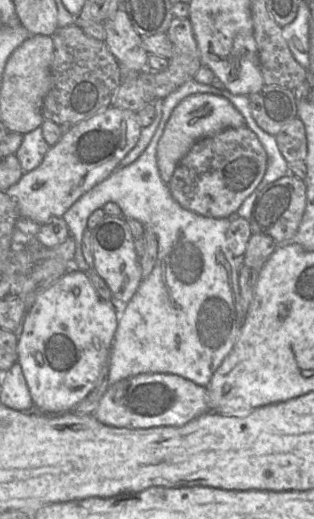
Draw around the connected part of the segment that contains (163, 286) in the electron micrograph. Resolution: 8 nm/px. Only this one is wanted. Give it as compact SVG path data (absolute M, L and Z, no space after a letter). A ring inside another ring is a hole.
M190 79L161 100L162 117L160 123L142 154L129 165L118 167L106 179L83 194L64 213L62 218L67 223L70 236L76 243L72 267L83 272L93 271L90 270L81 250L82 236L87 229L87 220L96 209L102 208L108 202L118 204L122 211L121 216L124 218L134 218L143 224L144 229L151 229L158 241L158 254L152 272L142 280L136 293L127 303L124 312L119 316L109 356L109 385L142 373L172 373L206 387L214 372L232 350L246 315L240 304L239 271L241 260L233 255L226 242L226 232L231 218L205 217L181 207L172 197L168 183L161 179L157 166L157 145L173 109L187 96L199 93L222 96L229 100L244 117L245 127L256 134L266 151L266 170L255 191L261 191L266 185L289 172L288 162L280 152L275 136L263 131L253 119L248 96L234 95L226 89L219 90L211 85Z

